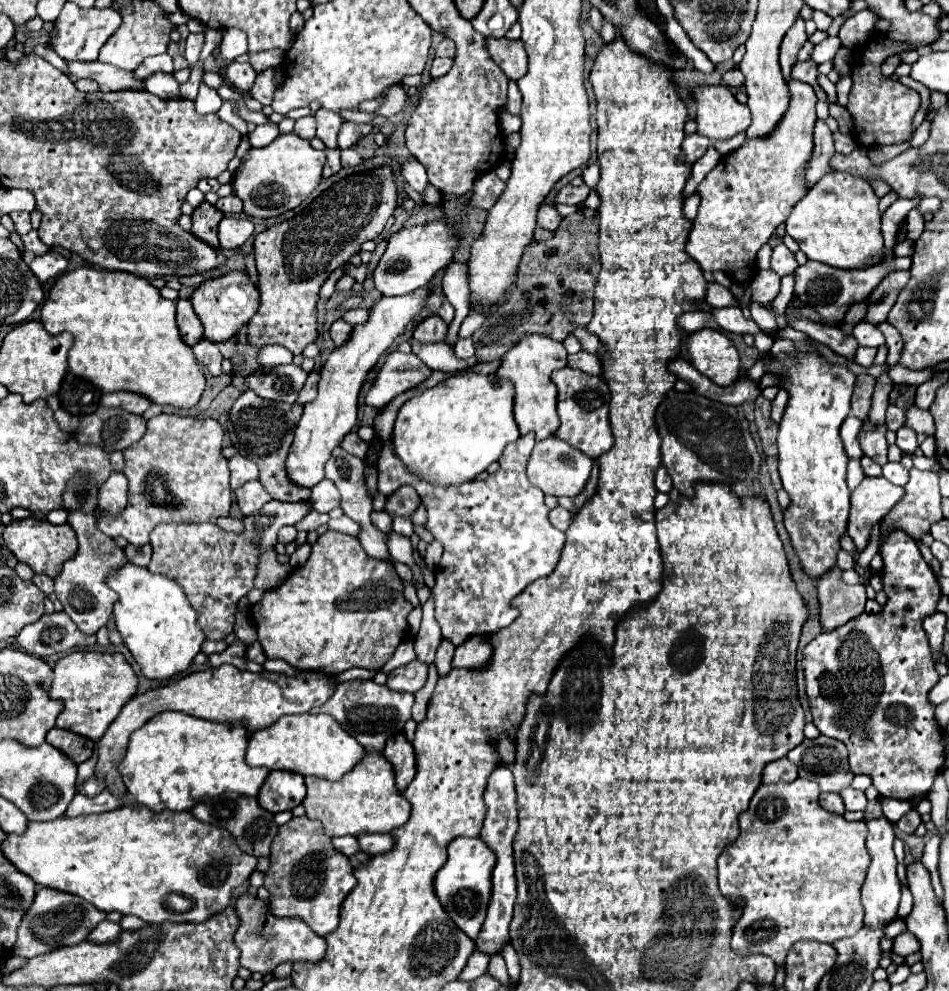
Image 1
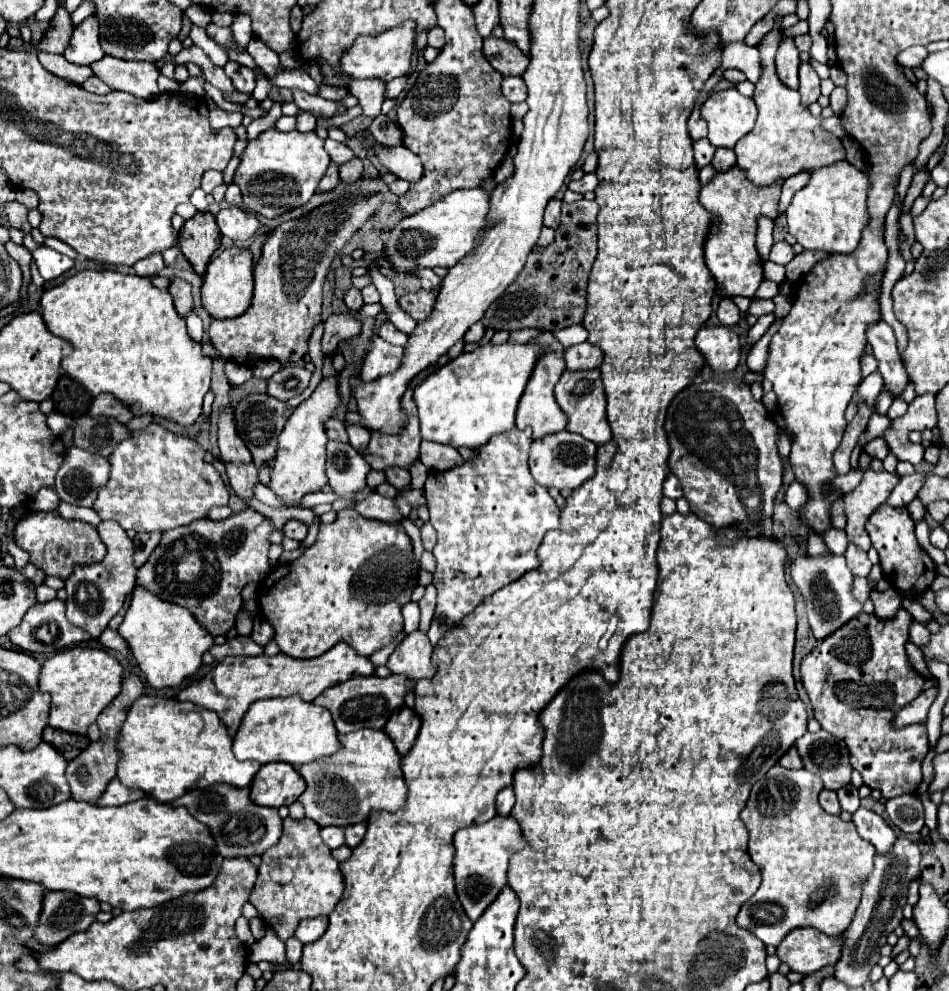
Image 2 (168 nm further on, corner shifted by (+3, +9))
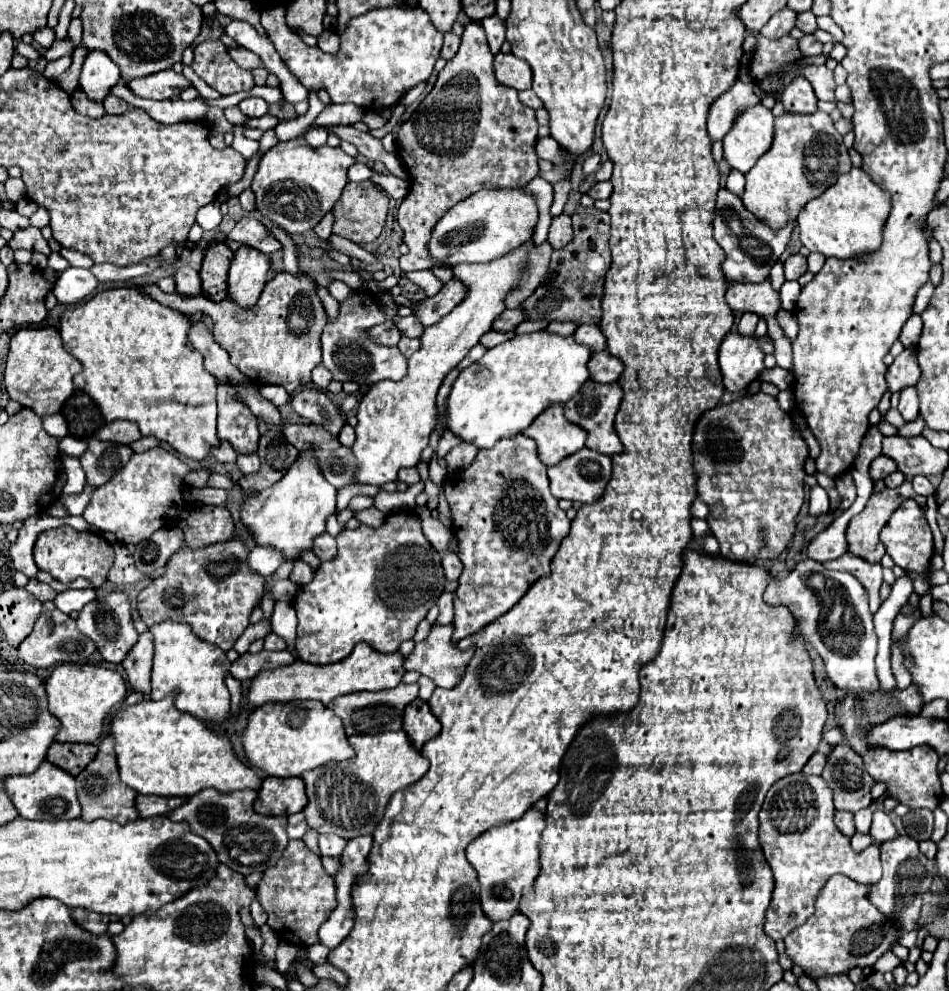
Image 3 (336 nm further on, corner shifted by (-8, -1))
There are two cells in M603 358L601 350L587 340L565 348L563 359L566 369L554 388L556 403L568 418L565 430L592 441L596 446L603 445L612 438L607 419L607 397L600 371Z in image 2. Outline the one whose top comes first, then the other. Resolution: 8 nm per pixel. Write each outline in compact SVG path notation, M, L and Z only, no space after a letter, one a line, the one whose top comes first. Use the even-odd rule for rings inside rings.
M587 340L571 345L563 352L566 369L570 371L600 368L603 358L601 350L596 345L588 343Z
M600 368L570 371L564 369L555 385L556 403L568 418L565 430L576 433L596 446L607 443L612 438L607 419L607 397Z

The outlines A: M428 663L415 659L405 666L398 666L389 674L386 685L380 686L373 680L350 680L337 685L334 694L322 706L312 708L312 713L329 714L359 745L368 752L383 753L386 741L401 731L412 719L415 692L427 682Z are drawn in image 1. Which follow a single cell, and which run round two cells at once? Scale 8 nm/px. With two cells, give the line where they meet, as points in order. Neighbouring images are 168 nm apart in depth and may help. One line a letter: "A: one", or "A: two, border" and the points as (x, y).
A: two, border (385, 685), (391, 689), (407, 691), (412, 694)

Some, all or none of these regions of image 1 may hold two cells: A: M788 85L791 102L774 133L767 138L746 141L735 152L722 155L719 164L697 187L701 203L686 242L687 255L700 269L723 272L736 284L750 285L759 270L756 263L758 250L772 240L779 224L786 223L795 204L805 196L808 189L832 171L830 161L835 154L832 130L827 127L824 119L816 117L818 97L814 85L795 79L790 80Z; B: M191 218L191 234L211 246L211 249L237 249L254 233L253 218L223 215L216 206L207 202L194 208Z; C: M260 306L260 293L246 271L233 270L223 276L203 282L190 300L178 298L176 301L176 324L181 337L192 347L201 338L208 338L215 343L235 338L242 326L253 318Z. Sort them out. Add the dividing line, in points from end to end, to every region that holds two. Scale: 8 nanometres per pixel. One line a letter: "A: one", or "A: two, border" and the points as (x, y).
A: two, border (817, 119), (813, 126), (813, 147), (806, 168), (803, 171), (803, 182), (808, 188)
B: two, border (223, 215), (217, 225), (217, 239), (220, 247)
C: two, border (190, 300), (202, 326), (204, 337)

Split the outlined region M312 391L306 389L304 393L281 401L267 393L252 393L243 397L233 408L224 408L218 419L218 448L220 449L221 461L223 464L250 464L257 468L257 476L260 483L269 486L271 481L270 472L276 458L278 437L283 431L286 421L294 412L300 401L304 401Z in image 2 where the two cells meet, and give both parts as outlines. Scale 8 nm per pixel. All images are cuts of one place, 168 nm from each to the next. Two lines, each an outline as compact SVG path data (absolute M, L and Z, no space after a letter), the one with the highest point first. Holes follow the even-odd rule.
M306 389L304 393L299 393L299 395L285 401L271 397L267 393L252 393L248 397L243 397L233 407L236 432L239 433L241 440L248 447L253 464L257 468L259 482L263 483L263 485L269 486L269 482L271 481L270 472L273 468L273 462L275 462L280 432L283 431L286 421L292 415L296 406L300 401L304 401L310 393L312 391Z
M224 408L218 419L218 448L220 449L223 464L250 464L253 463L248 447L236 432L233 419L233 408Z

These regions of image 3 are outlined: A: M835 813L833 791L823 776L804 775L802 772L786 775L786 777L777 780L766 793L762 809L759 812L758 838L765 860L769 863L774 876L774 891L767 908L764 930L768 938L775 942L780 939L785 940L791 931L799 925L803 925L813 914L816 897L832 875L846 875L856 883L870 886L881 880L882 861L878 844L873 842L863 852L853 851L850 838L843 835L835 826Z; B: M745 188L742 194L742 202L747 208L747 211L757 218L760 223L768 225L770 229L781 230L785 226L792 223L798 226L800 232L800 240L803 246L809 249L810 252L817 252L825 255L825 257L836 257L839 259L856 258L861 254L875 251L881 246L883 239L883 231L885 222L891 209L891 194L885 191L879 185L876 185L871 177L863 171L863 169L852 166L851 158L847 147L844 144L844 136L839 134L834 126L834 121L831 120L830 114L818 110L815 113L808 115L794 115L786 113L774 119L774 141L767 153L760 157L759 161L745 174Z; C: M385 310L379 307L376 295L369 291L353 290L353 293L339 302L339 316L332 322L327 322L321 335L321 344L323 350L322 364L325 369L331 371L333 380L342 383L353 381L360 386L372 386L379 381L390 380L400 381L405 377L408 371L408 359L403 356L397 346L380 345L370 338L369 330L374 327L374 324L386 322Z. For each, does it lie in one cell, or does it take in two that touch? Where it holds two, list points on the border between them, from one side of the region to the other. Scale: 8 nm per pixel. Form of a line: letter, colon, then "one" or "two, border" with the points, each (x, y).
A: one
B: two, border (852, 166), (819, 196), (812, 198), (802, 208), (795, 223)
C: one

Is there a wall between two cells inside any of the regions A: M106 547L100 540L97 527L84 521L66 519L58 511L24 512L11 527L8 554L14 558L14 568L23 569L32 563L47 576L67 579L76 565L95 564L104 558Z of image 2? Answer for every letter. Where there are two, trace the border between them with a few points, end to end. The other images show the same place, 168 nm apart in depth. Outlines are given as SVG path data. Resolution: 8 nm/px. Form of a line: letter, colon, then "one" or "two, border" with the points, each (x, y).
A: two, border (11, 537), (27, 554), (29, 562)

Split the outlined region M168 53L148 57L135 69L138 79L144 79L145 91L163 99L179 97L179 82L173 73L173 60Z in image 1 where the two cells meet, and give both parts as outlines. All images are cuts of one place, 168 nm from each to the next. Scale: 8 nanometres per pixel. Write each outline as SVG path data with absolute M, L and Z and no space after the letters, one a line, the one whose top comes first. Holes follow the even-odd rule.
M168 53L148 57L146 61L135 69L134 73L138 79L149 78L154 73L174 73L173 60Z
M154 73L144 79L145 91L163 99L179 97L179 82L173 73Z

